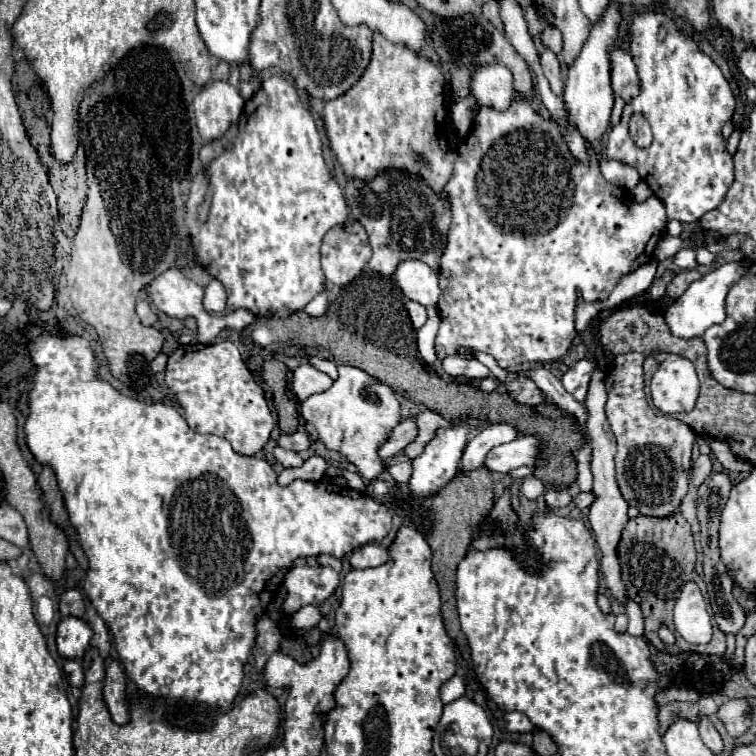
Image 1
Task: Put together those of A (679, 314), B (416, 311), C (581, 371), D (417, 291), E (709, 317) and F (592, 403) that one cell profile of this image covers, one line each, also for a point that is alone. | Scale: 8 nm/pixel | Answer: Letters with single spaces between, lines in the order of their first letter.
A E
B
C
D
F

